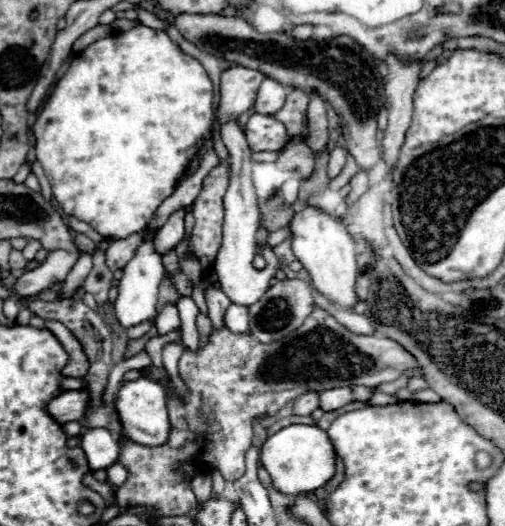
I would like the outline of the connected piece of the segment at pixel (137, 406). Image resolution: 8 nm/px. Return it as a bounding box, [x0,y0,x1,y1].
[114,376,170,446]

